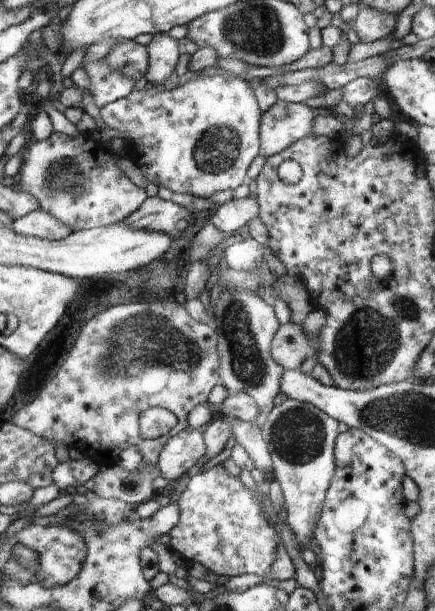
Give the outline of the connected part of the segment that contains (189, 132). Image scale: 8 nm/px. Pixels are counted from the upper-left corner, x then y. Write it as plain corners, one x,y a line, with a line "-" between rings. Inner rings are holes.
190,74
182,79
180,86
172,90
154,86
141,90
132,90
128,96
110,102
102,107
100,115
108,128
117,130
124,135
122,138
126,138
125,141
129,149
129,157
136,163
138,168
141,168
148,184
154,183
158,187
164,186
171,193
185,193
206,199
212,196
212,194
216,194
216,192
223,192
227,189
234,190
242,184
247,183
248,168
260,153
259,129
262,111
258,107
253,88
246,80
242,80
236,76
230,76
229,74
214,74
214,76

